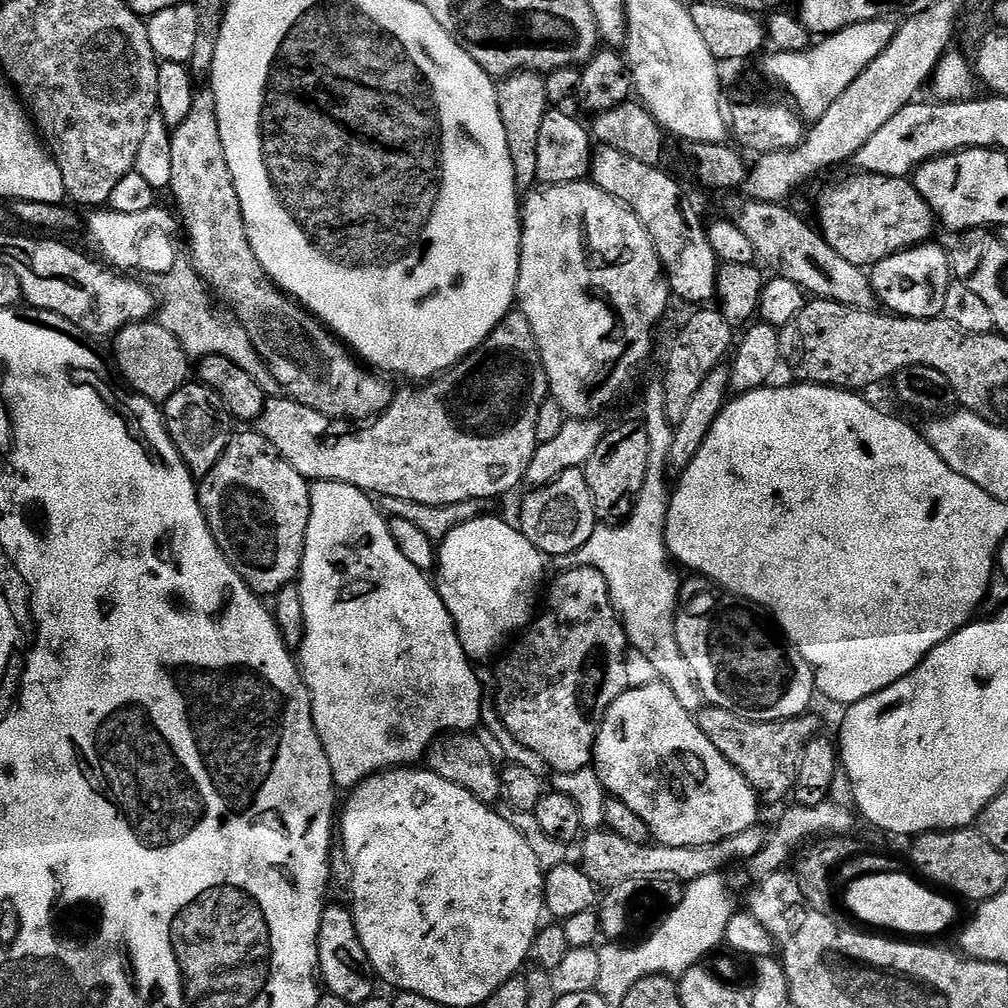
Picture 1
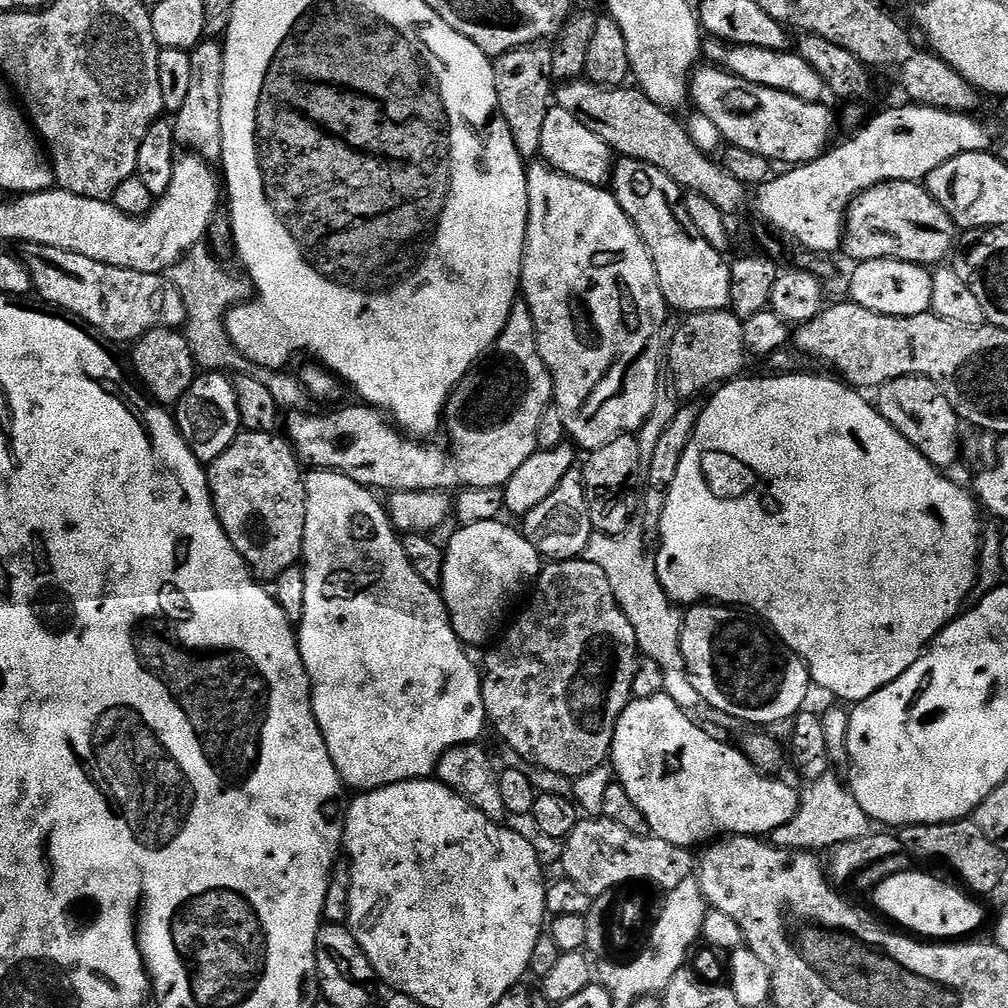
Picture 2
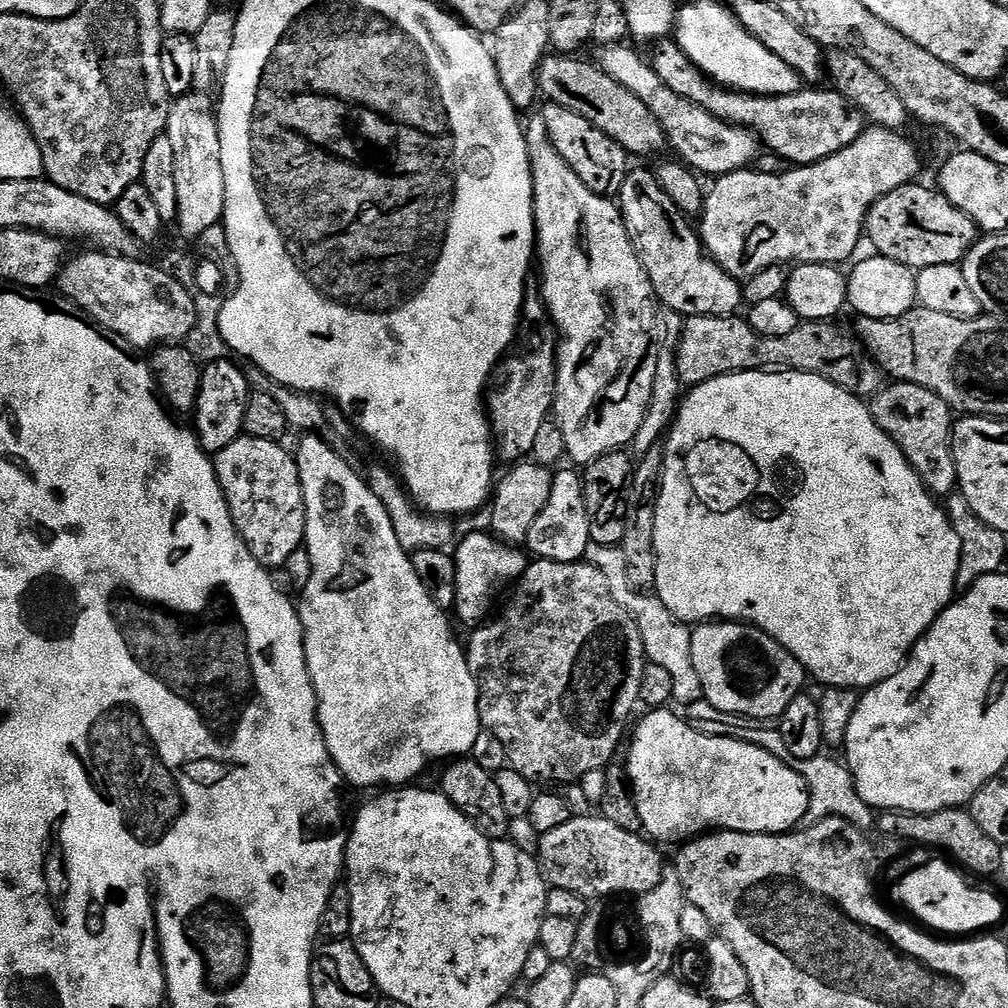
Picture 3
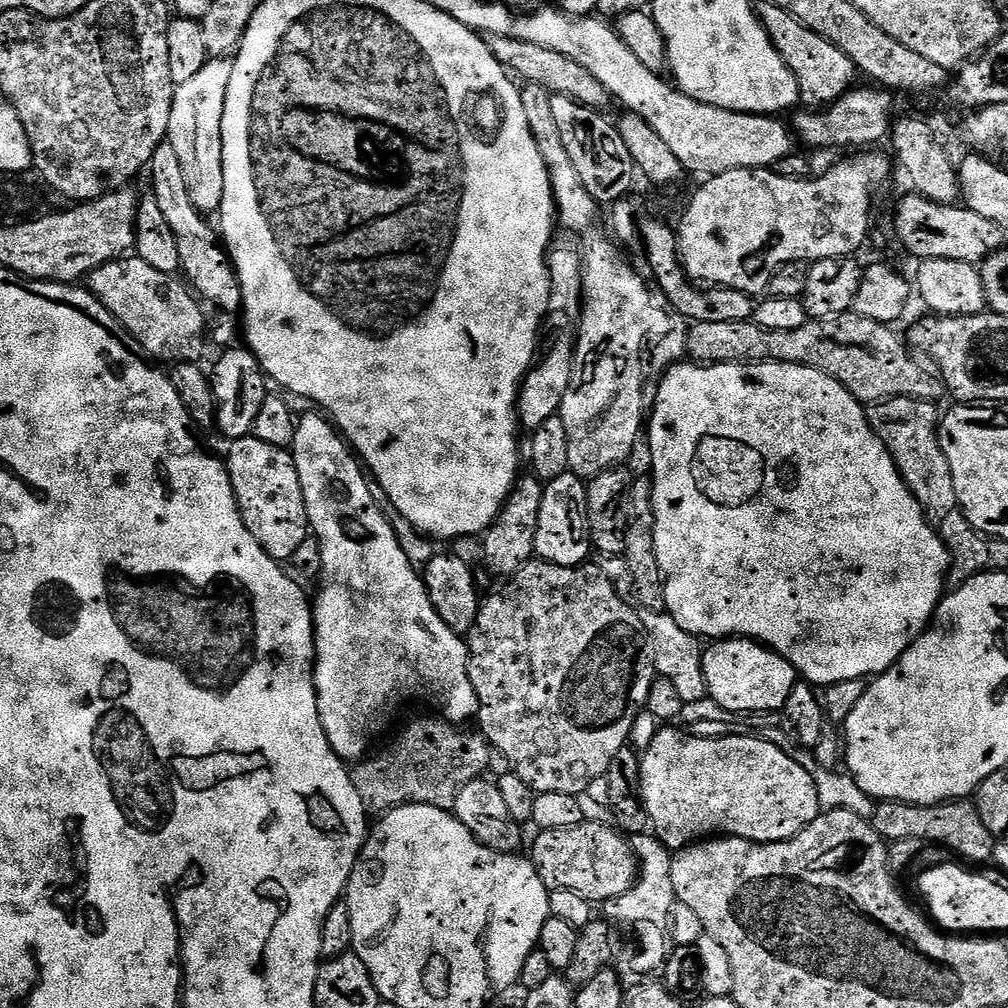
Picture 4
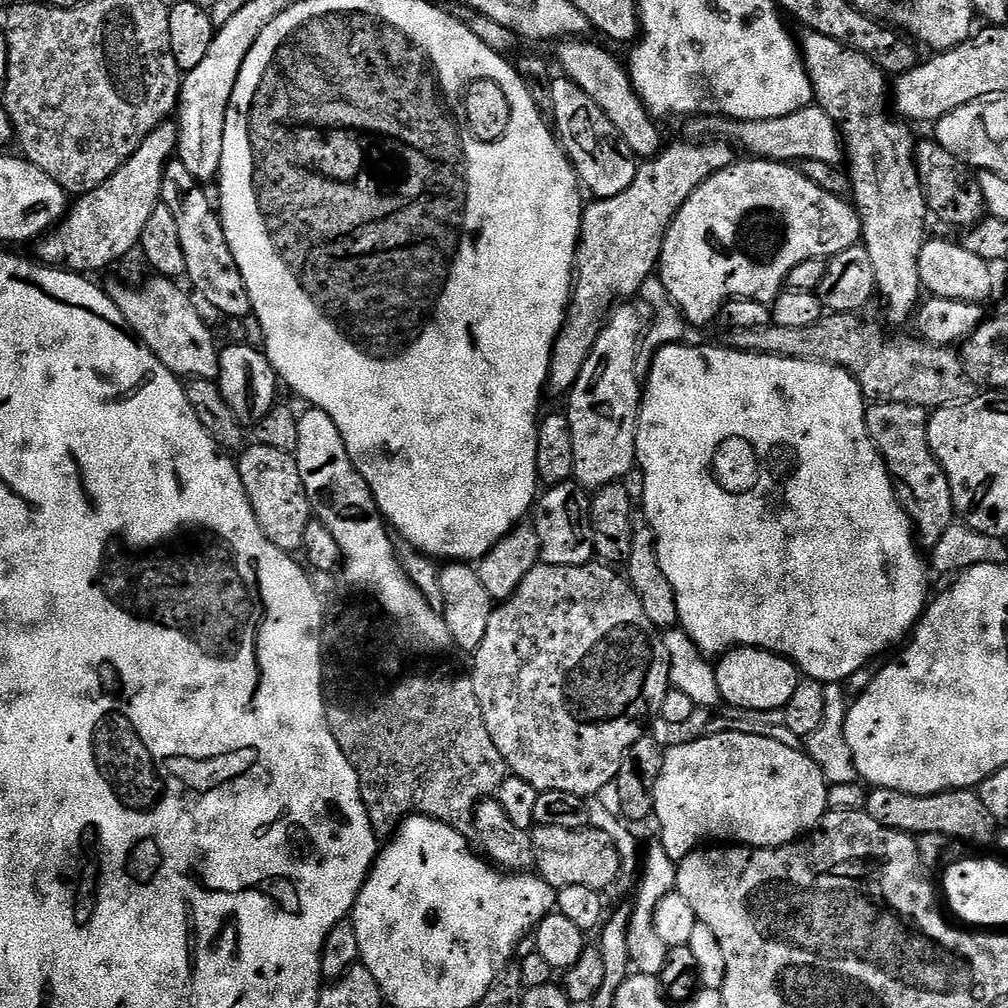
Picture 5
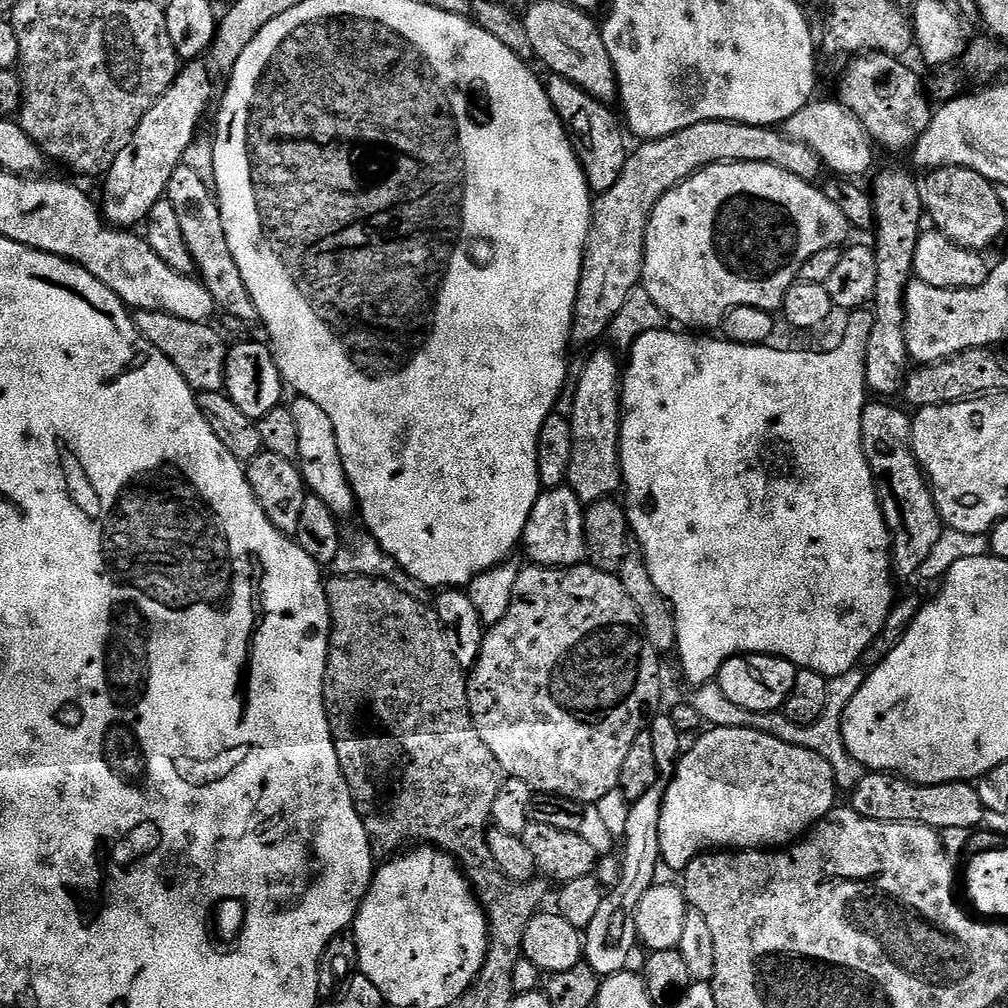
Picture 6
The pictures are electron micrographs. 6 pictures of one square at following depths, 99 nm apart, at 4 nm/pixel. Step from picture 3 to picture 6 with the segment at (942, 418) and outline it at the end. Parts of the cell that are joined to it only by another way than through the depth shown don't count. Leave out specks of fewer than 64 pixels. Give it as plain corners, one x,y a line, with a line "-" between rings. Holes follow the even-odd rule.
892,402
865,403
862,410
862,450
876,481
880,508
892,538
892,563
897,577
920,576
922,566
938,538
946,531
944,519
934,498
923,468
912,449
912,416
895,408

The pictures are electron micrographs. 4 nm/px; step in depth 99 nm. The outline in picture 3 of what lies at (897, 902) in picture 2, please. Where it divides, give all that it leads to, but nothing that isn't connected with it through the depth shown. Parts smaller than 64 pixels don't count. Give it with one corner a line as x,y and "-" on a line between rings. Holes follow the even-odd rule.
933,858
926,866
914,870
914,874
906,874
906,878
898,881
901,902
921,920
919,923
925,929
936,934
980,934
991,929
988,927
1004,916
1003,902
994,893
967,884
947,859
940,859
944,858

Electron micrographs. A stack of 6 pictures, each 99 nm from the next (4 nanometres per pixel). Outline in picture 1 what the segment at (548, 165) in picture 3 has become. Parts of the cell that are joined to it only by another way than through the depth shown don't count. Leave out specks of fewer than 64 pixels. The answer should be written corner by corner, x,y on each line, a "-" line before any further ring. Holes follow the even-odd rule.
581,182
578,184
554,184
533,191
522,204
522,227
520,230
520,273
516,287
518,311
526,314
530,327
534,330
534,338
538,342
540,357
546,370
548,391
551,399
562,406
565,417
578,420
590,420
599,417
624,392
624,387
636,376
636,371
648,360
652,352
652,335
656,332
656,323
664,316
670,301
670,289
664,274
654,242
642,226
638,217
618,198
606,194
597,184

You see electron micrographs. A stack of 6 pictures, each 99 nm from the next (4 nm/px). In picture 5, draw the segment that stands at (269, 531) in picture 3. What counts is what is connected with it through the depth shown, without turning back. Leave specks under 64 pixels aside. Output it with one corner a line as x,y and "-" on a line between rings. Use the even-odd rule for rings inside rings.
255,442
249,443
240,454
238,467
242,486
246,490
246,498
250,498
254,518
258,518
258,526
262,526
262,534
266,534
266,538
270,538
278,550
299,553
306,526
314,519
314,513
308,501
306,486
302,486
302,474
298,474
295,455

